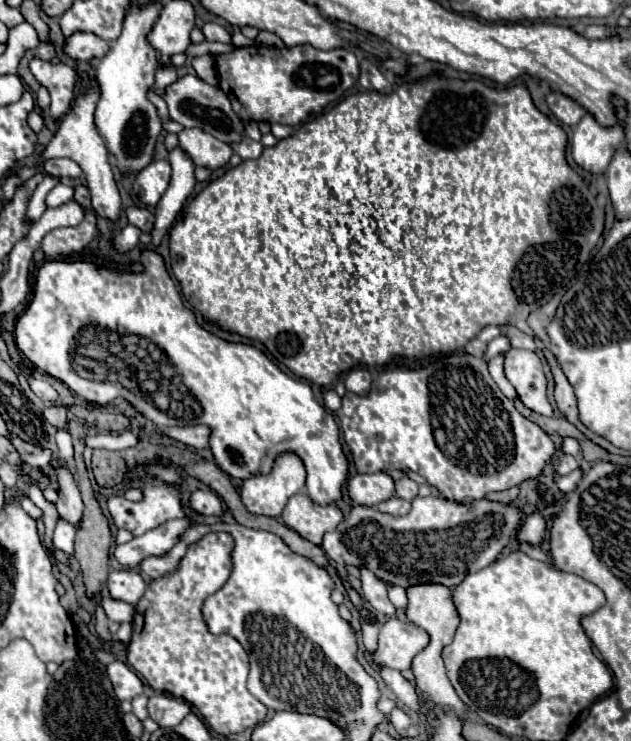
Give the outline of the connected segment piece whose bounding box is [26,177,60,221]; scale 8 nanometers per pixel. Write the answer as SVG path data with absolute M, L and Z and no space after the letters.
M44 177L44 181L36 187L36 191L34 191L32 199L30 199L26 219L30 219L30 221L40 219L40 215L46 211L46 203L44 203L44 199L46 199L48 191L50 191L56 183L60 183L60 179L58 179L58 177Z

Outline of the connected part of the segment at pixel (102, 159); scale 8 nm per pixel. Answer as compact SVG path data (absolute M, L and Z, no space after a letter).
M88 75L86 83L82 83L82 89L76 95L70 111L60 119L60 127L58 127L56 135L46 145L46 149L40 155L40 159L36 161L36 165L32 165L32 167L24 165L16 171L16 175L10 175L10 177L4 179L4 185L2 185L4 201L12 199L16 187L22 185L20 181L26 181L26 179L34 177L38 173L38 167L46 159L68 157L68 159L76 161L80 165L80 169L84 171L84 177L86 177L86 183L88 183L88 189L90 189L90 195L92 195L92 209L96 211L96 215L102 215L106 219L116 219L118 217L118 213L120 213L120 193L118 193L118 187L116 187L116 181L114 181L114 175L112 175L112 167L110 167L110 161L108 161L108 147L106 147L106 143L104 143L96 123L94 123L94 111L96 111L98 97L100 97L98 83L96 83L94 75Z

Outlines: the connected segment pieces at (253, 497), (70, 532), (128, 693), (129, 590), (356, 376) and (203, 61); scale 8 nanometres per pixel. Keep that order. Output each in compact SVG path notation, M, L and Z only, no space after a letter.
M286 451L286 453L280 453L274 461L274 467L268 475L256 475L256 477L250 477L244 481L242 485L242 501L246 505L246 509L250 513L256 513L256 515L268 515L268 517L280 517L288 499L300 491L304 491L304 485L306 485L306 469L304 469L304 463L302 459L292 453L292 451Z
M58 519L56 527L54 527L54 547L68 553L68 555L74 555L74 527L72 523L68 523L66 519Z
M112 661L108 665L106 673L108 673L108 679L110 679L110 683L114 687L114 693L120 701L124 701L124 699L130 701L136 695L142 695L144 685L142 685L140 677L128 665L124 665L122 661Z
M118 569L108 577L108 591L114 599L136 605L146 591L146 581L136 569Z
M356 367L356 369L348 371L344 383L346 383L346 389L348 389L348 391L358 393L358 395L366 395L366 393L368 393L368 387L370 387L370 383L372 383L372 375L370 375L368 369Z
M206 53L202 57L194 57L192 67L196 71L196 75L200 79L204 79L206 83L218 83L218 75L216 75L216 65L214 65L214 55Z

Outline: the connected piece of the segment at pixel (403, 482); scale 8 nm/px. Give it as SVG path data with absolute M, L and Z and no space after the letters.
M402 477L396 481L396 493L394 495L400 499L406 499L406 501L412 501L418 495L418 483L412 481L410 477Z

